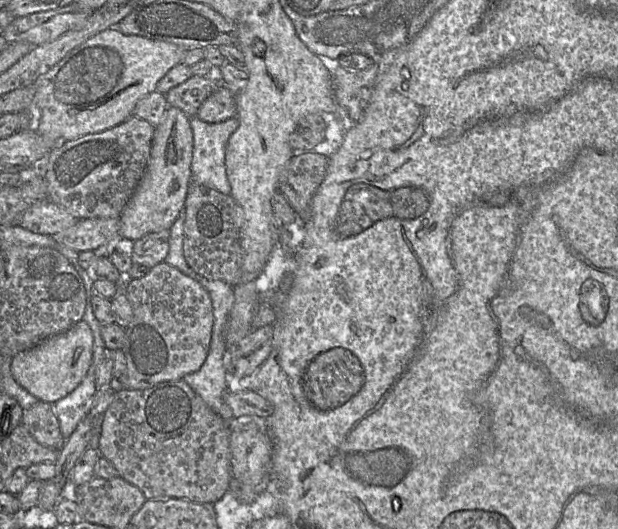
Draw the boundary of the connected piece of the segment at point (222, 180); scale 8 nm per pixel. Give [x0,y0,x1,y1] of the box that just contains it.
[190,116,239,195]

